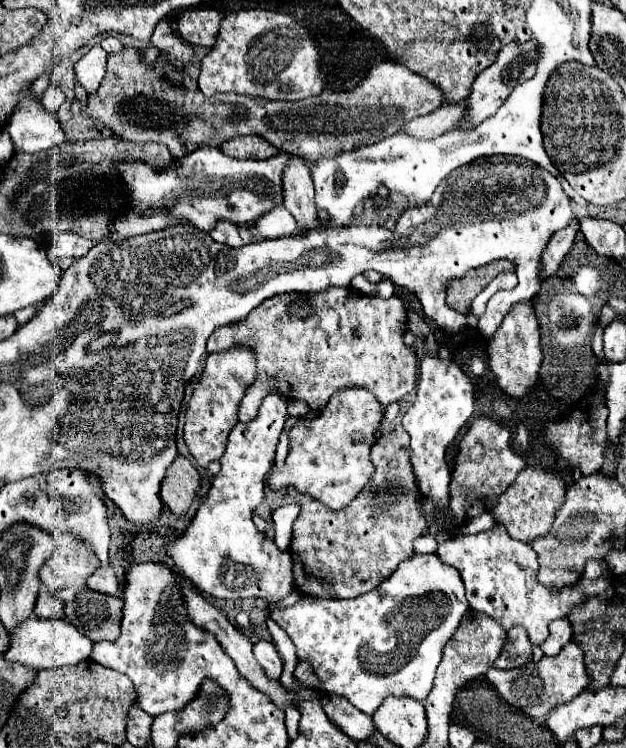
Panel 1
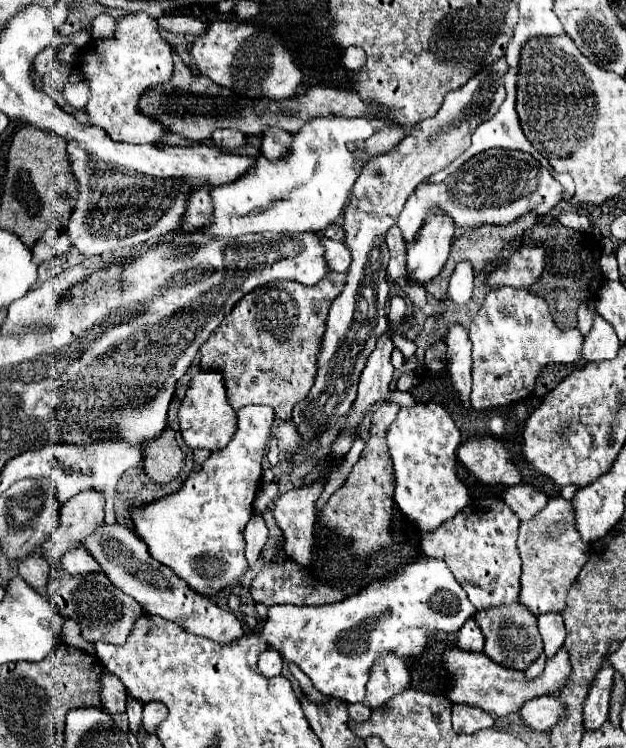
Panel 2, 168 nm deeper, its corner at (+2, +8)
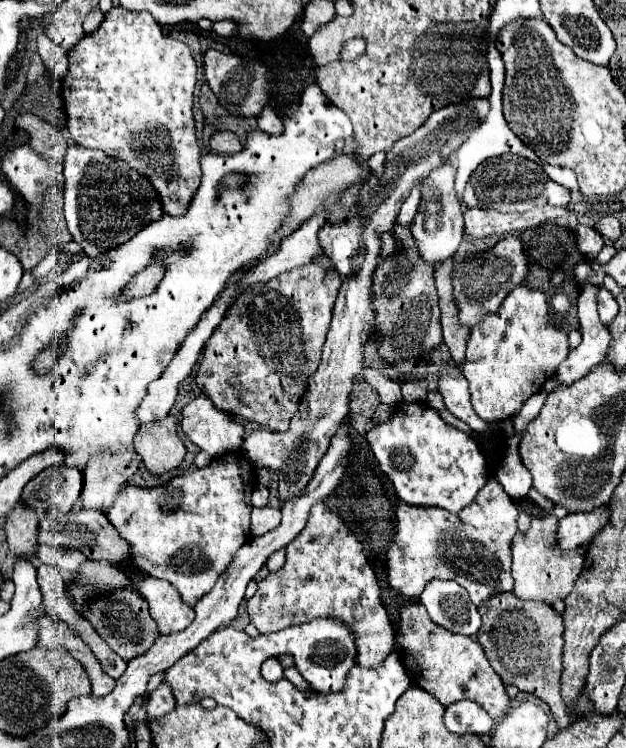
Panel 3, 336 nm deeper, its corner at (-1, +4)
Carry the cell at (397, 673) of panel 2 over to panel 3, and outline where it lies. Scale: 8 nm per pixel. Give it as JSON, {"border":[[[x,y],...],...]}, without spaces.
{"border":[[[316,503],[310,509],[310,517],[306,527],[298,533],[298,537],[286,547],[286,563],[280,571],[270,573],[264,581],[258,583],[258,591],[248,601],[250,621],[256,625],[260,633],[274,633],[286,629],[290,625],[308,623],[312,619],[340,619],[352,629],[354,645],[356,645],[356,663],[358,665],[378,665],[386,653],[392,651],[394,645],[394,629],[390,625],[388,613],[380,603],[380,587],[372,567],[368,565],[366,555],[362,553],[362,545],[356,535],[342,523],[342,519],[328,511],[326,503]]]}

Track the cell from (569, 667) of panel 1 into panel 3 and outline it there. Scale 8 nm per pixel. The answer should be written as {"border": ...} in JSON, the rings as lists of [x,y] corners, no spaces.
{"border":[[[404,603],[400,607],[394,649],[404,651],[402,665],[412,683],[434,695],[444,707],[462,699],[472,699],[480,703],[494,721],[500,721],[508,713],[510,699],[506,695],[506,687],[488,663],[480,643],[442,629],[428,617],[422,603]]]}

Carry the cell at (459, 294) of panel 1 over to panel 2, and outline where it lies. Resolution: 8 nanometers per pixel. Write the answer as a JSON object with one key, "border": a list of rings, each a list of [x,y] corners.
{"border":[[[529,213],[527,217],[521,217],[521,221],[513,221],[511,225],[505,225],[505,227],[489,227],[489,225],[485,225],[483,229],[479,229],[479,231],[473,233],[473,235],[465,235],[465,233],[463,233],[461,237],[455,237],[445,267],[441,269],[441,273],[439,273],[435,279],[431,279],[429,285],[425,285],[425,289],[427,289],[433,297],[437,297],[439,301],[445,301],[445,299],[447,299],[449,277],[453,275],[457,263],[461,263],[461,261],[469,261],[469,263],[473,265],[473,271],[475,271],[475,273],[481,273],[489,263],[501,259],[503,253],[505,253],[509,247],[513,247],[515,243],[521,243],[523,235],[525,235],[535,223],[537,223],[537,215],[531,215],[531,213]]]}

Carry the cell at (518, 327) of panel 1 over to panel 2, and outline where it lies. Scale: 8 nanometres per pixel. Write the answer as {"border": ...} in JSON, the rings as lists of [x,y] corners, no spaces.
{"border":[[[513,287],[493,289],[469,325],[473,343],[473,391],[475,409],[503,407],[533,393],[535,379],[547,363],[577,363],[581,359],[583,335],[579,329],[561,331],[547,309],[545,299]]]}

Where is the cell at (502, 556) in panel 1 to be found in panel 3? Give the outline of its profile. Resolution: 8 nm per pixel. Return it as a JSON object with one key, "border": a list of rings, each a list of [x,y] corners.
{"border":[[[490,479],[478,491],[474,503],[462,509],[462,513],[448,513],[446,509],[438,509],[438,507],[420,509],[400,501],[396,507],[396,535],[386,553],[388,585],[398,593],[416,599],[424,591],[428,581],[452,579],[468,591],[474,605],[480,605],[486,597],[492,597],[496,593],[512,591],[514,579],[510,577],[510,565],[512,565],[510,545],[512,545],[512,537],[516,535],[516,519],[518,519],[518,509],[496,479]]]}

